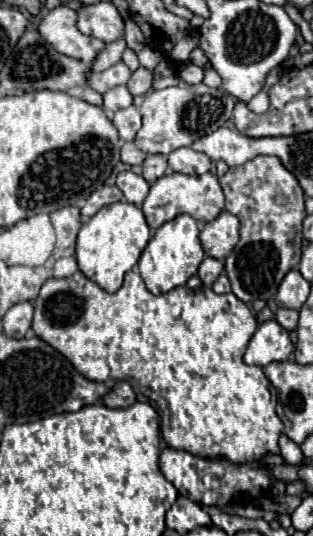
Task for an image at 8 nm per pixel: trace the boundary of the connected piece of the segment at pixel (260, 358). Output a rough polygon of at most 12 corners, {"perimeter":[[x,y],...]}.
{"perimeter":[[276,320],[260,324],[244,362],[264,368],[294,346]]}

